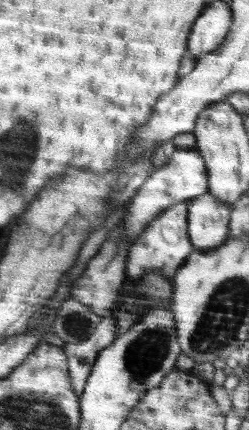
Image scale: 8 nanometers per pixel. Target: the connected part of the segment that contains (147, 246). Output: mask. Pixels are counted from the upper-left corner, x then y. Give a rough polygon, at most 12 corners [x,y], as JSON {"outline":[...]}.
{"outline":[[189,203],[166,209],[133,243],[124,282],[174,273],[192,253]]}

